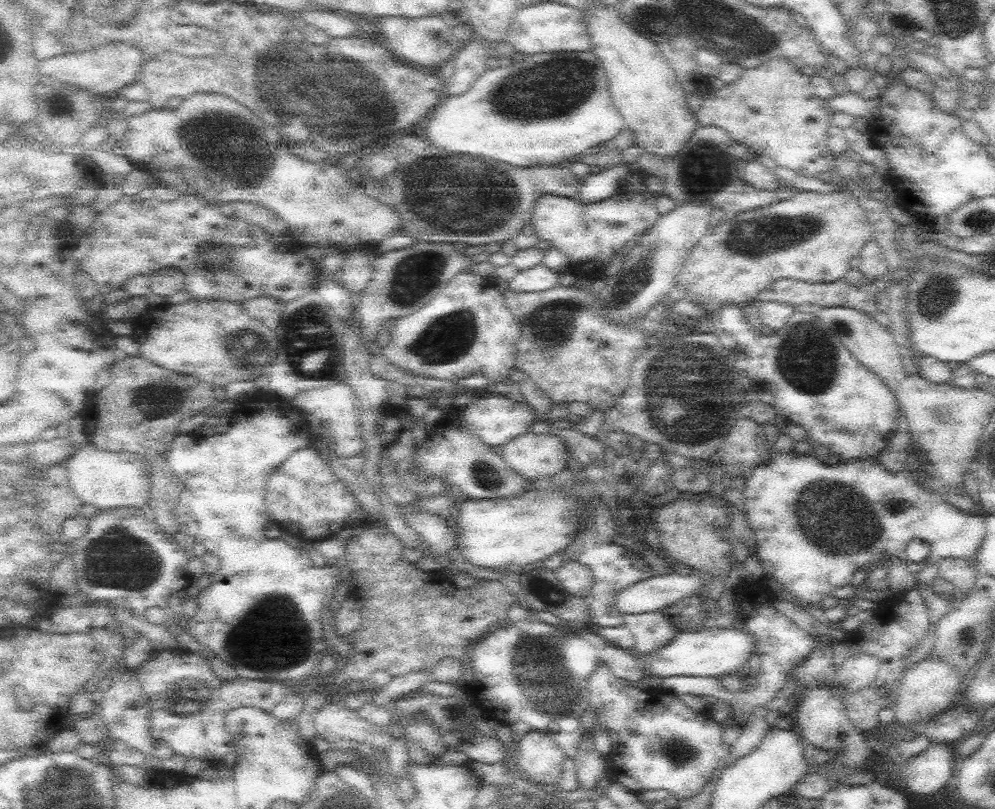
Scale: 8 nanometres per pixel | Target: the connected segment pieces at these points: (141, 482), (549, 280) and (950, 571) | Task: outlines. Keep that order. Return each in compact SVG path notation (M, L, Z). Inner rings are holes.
M84 441L78 452L66 461L68 485L85 505L93 505L98 510L109 511L122 507L141 509L150 500L149 465L138 454L107 452Z
M542 262L528 270L518 271L509 281L509 290L514 290L514 292L542 292L560 284L559 278L558 272L554 272Z
M946 558L938 563L938 578L941 585L958 590L962 595L976 583L975 569L960 558Z

